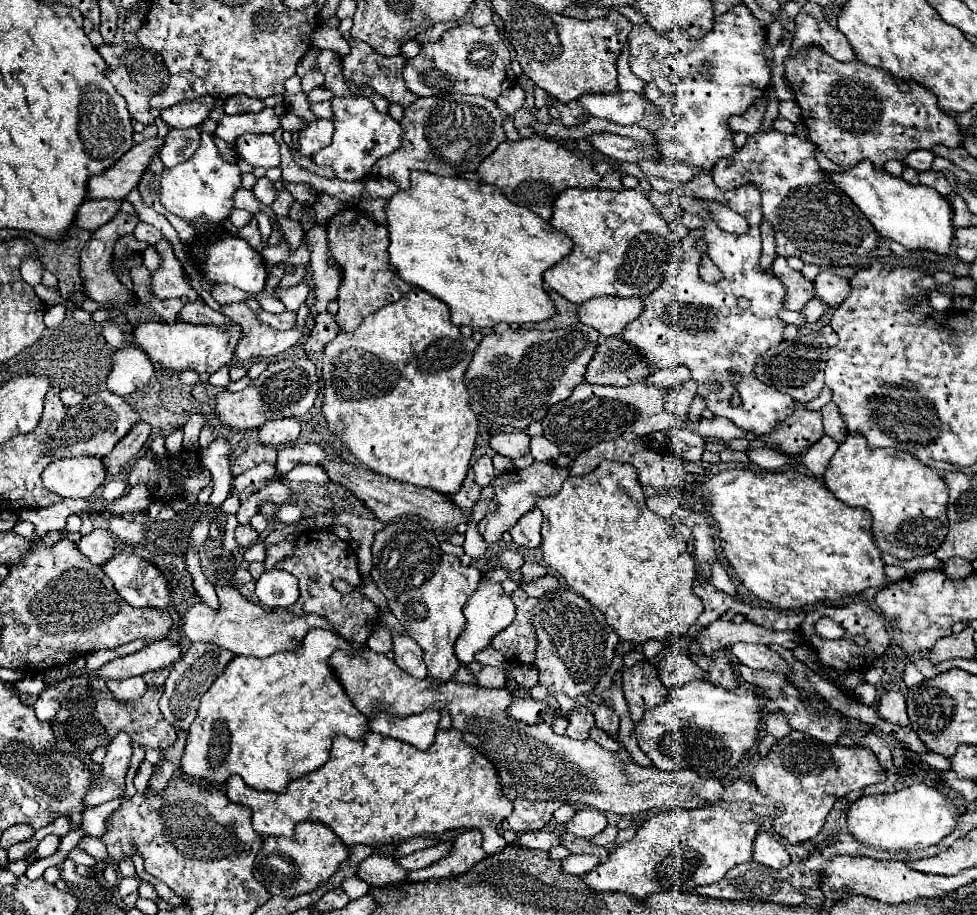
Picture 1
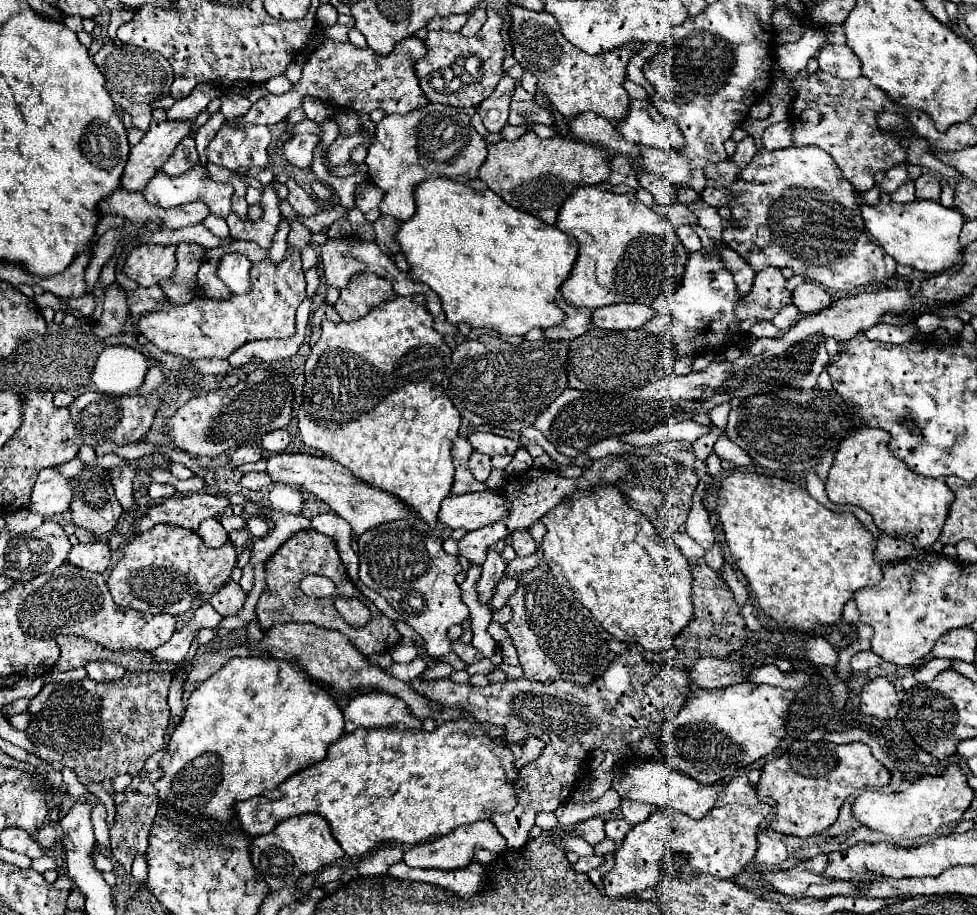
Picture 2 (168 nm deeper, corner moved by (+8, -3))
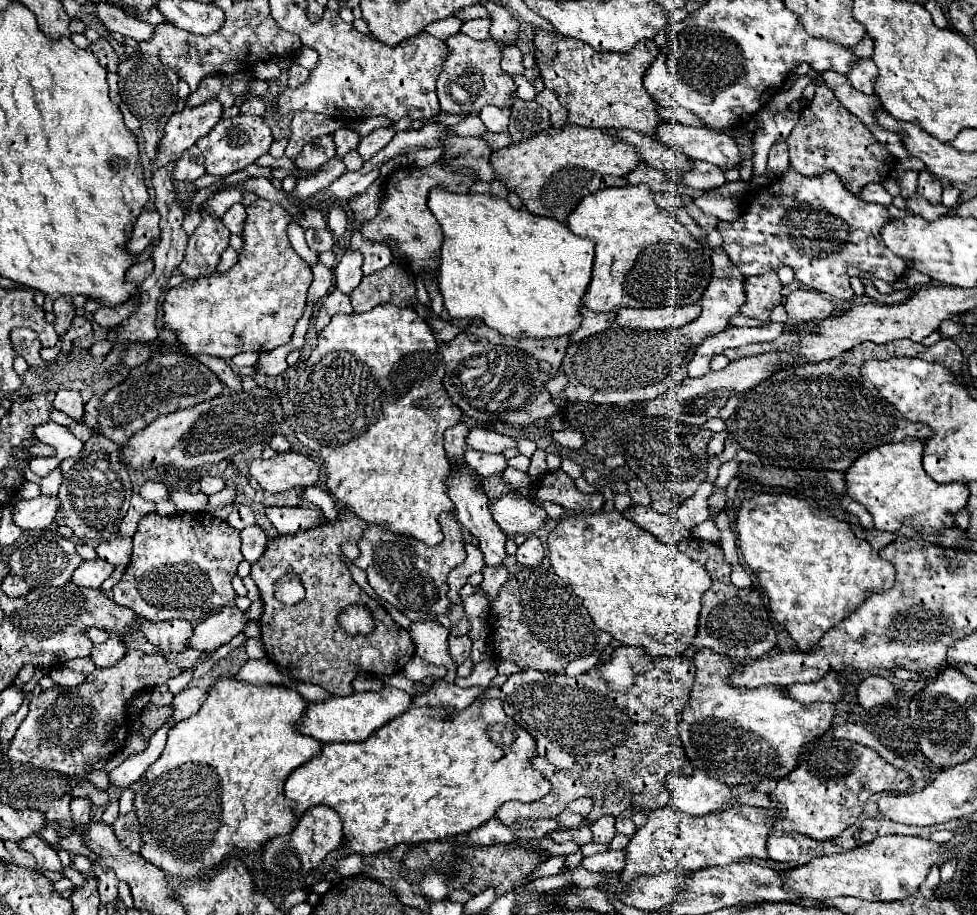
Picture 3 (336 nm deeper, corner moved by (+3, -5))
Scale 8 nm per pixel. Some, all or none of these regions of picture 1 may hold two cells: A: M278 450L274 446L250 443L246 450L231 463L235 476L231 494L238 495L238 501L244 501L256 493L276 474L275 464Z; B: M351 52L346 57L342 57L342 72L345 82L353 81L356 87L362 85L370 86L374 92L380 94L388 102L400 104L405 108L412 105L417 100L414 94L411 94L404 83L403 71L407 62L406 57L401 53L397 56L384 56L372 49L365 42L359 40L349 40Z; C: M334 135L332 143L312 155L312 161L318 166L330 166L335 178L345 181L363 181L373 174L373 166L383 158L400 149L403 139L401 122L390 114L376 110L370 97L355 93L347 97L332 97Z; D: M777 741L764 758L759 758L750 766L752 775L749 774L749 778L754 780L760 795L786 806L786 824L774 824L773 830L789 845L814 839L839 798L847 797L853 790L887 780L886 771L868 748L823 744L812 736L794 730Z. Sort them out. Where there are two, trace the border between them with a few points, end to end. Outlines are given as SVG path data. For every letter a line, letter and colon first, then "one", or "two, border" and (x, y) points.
A: two, border (274, 466), (264, 461), (246, 469), (235, 477)
B: one
C: one
D: one

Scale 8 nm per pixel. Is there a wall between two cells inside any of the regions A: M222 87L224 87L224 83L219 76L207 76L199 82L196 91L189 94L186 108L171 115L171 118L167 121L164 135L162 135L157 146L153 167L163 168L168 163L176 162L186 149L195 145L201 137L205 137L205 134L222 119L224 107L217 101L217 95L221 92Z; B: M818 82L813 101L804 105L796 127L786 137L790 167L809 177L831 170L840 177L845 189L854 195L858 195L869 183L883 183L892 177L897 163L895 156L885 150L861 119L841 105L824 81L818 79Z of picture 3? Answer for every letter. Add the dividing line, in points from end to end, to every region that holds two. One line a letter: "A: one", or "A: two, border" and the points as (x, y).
A: two, border (216, 98), (212, 98), (198, 106), (186, 108)
B: one

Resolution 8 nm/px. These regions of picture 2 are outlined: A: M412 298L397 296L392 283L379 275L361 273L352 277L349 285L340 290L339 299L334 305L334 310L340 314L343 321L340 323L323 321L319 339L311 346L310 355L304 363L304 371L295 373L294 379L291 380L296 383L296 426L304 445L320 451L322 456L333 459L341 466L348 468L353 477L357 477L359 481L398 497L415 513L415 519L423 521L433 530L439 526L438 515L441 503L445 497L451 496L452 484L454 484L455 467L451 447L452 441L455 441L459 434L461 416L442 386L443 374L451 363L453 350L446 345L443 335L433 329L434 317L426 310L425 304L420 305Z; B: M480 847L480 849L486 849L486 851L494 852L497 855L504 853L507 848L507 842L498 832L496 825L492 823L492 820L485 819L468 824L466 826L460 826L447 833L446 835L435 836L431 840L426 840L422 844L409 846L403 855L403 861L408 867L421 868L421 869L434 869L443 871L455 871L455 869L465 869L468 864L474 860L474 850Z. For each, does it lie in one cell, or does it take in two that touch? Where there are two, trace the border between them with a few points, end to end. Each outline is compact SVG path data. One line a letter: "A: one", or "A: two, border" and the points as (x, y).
A: two, border (396, 295), (389, 301), (377, 304), (363, 316), (343, 321)
B: one

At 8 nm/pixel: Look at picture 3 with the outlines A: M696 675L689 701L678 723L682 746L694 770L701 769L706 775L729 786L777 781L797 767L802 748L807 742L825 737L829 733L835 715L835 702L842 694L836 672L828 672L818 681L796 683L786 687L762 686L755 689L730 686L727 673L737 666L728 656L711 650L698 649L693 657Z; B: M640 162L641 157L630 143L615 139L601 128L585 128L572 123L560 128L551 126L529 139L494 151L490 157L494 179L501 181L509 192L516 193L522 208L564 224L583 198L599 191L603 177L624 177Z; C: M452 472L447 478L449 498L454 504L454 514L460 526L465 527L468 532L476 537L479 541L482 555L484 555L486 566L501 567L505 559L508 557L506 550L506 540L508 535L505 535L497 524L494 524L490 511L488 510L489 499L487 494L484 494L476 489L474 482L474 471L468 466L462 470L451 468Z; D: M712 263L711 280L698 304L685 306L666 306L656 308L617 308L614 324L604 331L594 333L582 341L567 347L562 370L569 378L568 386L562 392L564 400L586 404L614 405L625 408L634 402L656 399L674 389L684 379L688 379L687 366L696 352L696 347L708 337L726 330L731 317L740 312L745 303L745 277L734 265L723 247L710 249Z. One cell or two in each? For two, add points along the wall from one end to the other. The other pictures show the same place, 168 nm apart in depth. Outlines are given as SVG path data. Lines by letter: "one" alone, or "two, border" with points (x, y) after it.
A: two, border (784, 688), (785, 693), (789, 697), (801, 703), (828, 701), (833, 704)
B: one
C: one
D: two, border (699, 303), (701, 310), (697, 316), (679, 328), (647, 330), (614, 324)

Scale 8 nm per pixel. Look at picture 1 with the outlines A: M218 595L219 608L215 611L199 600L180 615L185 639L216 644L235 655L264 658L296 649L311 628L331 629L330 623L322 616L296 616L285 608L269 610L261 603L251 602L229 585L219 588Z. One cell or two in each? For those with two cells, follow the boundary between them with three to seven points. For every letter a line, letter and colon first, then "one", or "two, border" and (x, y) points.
A: one

